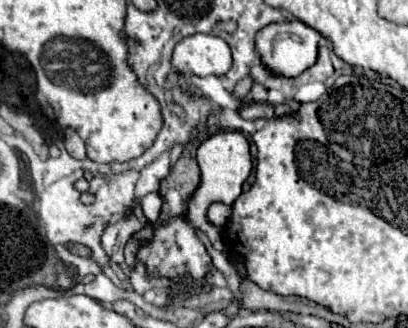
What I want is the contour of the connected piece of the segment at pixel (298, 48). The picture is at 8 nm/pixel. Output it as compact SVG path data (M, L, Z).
M299 20L291 22L281 22L281 24L269 24L261 28L255 36L255 50L261 56L263 66L273 74L273 76L283 76L283 78L295 78L307 68L311 68L317 62L317 46L319 46L321 34L307 24Z

